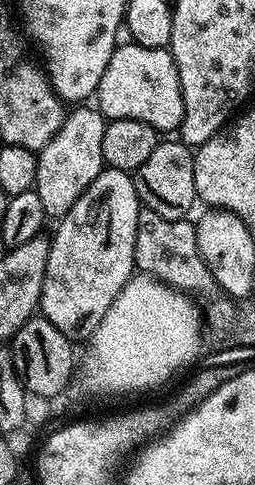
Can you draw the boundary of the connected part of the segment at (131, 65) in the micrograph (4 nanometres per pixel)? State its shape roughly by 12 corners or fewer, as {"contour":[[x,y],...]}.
{"contour":[[115,47],[98,83],[107,121],[160,134],[184,118],[169,47]]}

